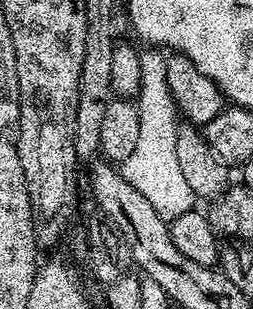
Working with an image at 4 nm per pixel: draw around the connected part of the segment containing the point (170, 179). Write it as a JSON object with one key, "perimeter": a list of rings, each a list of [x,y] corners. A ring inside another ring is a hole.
{"perimeter":[[[143,48],[139,54],[140,81],[136,94],[137,113],[140,116],[140,136],[135,151],[120,165],[120,172],[152,204],[163,219],[169,221],[193,210],[196,197],[181,172],[177,160],[176,133],[178,110],[167,85],[167,56],[157,48]]]}

